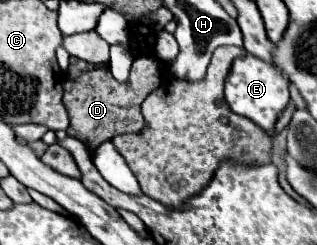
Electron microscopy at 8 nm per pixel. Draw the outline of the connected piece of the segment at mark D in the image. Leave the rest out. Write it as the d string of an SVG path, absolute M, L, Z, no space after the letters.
M136 58L132 64L130 84L118 84L108 70L88 70L80 74L76 80L64 82L64 104L70 116L70 128L66 130L68 136L74 136L88 144L90 152L96 154L96 146L100 142L112 140L116 134L140 134L146 126L144 116L140 112L140 104L144 98L156 90L162 82L162 62L154 58Z

